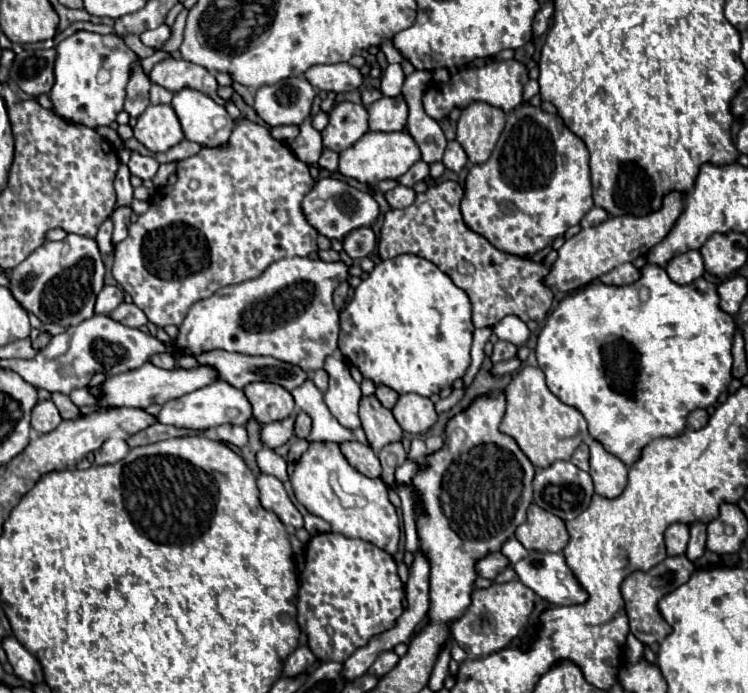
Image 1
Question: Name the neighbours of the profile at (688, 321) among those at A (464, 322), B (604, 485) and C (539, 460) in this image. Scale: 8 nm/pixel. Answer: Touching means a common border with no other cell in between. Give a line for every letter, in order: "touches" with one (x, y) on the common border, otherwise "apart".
A: apart
B: touches (609, 452)
C: touches (562, 400)

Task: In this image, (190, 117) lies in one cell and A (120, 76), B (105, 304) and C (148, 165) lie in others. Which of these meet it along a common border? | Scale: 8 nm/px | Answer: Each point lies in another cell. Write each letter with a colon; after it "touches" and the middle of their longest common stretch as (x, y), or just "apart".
A: apart
B: apart
C: apart

